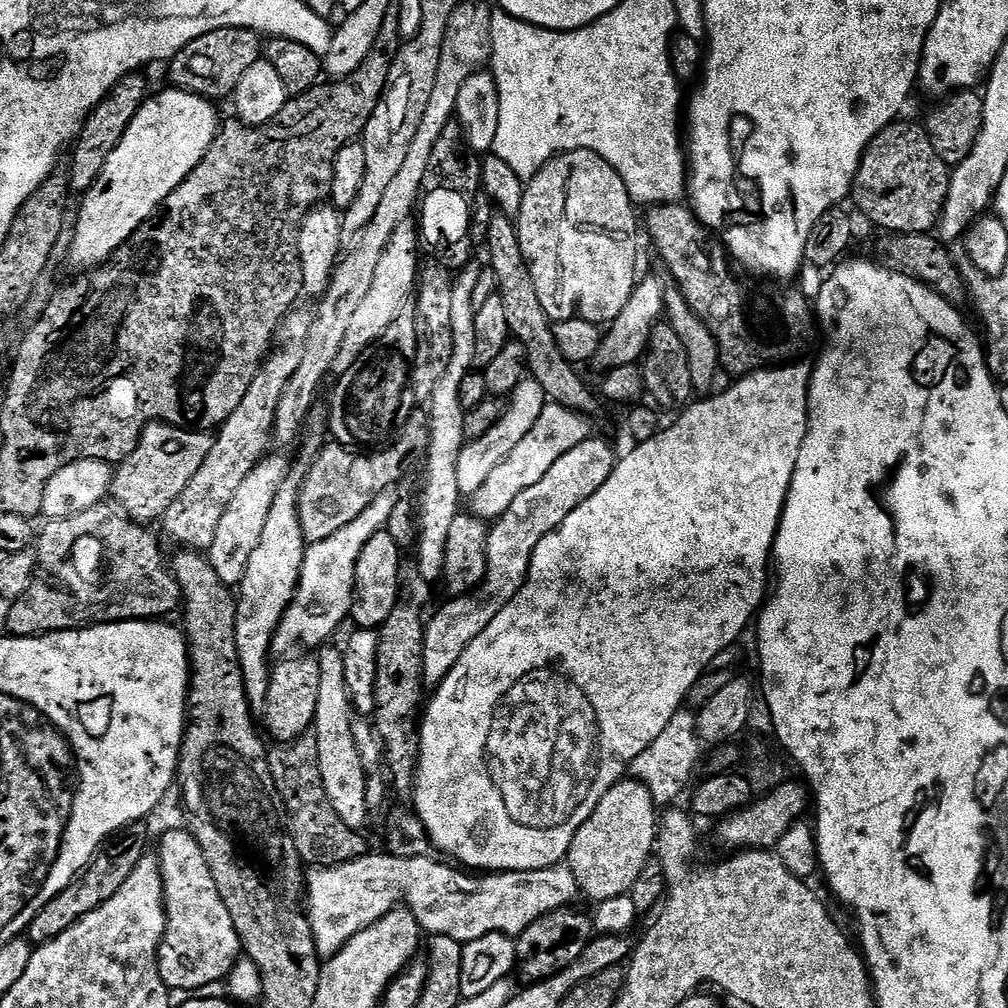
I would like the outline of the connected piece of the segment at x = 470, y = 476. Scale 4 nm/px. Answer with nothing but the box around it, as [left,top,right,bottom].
[457,378,548,498]

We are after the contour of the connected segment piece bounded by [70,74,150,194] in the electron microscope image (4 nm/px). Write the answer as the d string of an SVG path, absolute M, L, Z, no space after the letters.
M133 74L122 78L110 90L106 99L88 115L84 129L80 132L74 147L71 149L73 152L70 188L73 193L85 194L94 186L94 182L102 174L110 154L118 146L122 134L126 134L134 114L138 114L138 110L143 106L150 89L142 77L143 75Z

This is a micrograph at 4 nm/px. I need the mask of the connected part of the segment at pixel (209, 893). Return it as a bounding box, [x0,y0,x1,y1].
[156,827,241,994]

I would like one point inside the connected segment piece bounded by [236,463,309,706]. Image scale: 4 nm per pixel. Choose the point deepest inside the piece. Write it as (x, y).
(269, 586)

